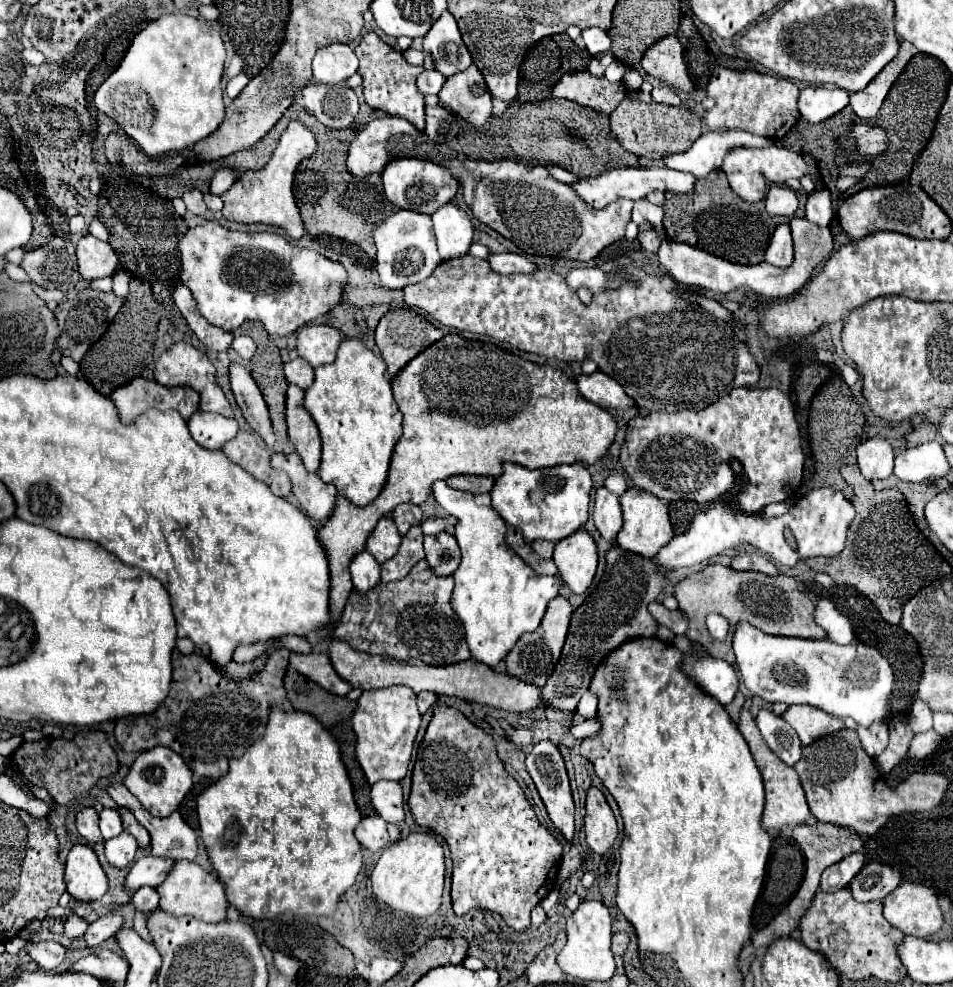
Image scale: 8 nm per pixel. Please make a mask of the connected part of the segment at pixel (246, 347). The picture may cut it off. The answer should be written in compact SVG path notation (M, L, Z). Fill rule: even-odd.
M242 335L242 337L236 337L236 339L234 339L232 349L234 349L242 359L252 359L252 355L254 355L254 351L256 351L256 345L254 345L252 337Z

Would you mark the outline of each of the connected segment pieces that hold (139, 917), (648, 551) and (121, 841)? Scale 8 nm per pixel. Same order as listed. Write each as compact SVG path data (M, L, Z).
M136 911L136 917L134 917L134 931L144 939L144 941L148 941L148 943L152 943L152 937L150 937L150 933L148 933L148 929L146 929L146 915L142 915L140 911Z
M630 487L620 497L620 505L622 505L622 511L624 511L624 527L620 529L620 533L616 537L616 543L622 549L630 549L632 553L638 553L642 557L654 557L674 537L668 507L662 499L642 491L638 487Z
M120 833L118 837L106 841L106 859L110 865L124 869L126 865L130 865L134 861L136 849L138 849L138 845L136 845L134 837L130 837L130 833Z

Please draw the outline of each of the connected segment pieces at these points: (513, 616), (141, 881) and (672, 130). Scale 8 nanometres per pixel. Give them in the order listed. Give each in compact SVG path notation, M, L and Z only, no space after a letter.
M436 481L432 485L432 495L434 499L454 517L458 517L458 525L456 525L456 539L458 545L462 549L462 563L460 567L454 571L454 593L452 593L452 609L458 615L458 619L464 625L466 631L466 643L470 647L470 653L476 661L488 665L490 669L494 669L514 647L514 643L520 639L522 633L528 631L536 631L544 611L548 607L548 601L552 597L558 595L558 589L562 585L560 577L546 577L546 575L538 575L534 573L534 569L530 569L508 545L506 545L506 525L502 521L502 517L486 505L478 505L472 493L464 493L458 489L448 487L444 481Z
M146 855L146 857L138 859L134 863L134 867L128 871L126 881L124 881L124 889L128 893L134 893L140 887L156 887L166 879L172 865L174 865L174 861L170 861L170 859Z
M632 91L610 115L610 129L626 151L646 159L662 159L666 155L684 153L690 149L690 145L702 133L702 119L684 105L662 105L652 101L650 93Z

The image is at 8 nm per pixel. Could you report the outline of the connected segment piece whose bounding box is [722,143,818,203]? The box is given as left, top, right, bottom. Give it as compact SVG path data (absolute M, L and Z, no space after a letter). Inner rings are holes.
M776 143L770 145L770 147L762 147L762 149L746 149L746 147L732 149L724 157L722 171L726 173L730 187L748 203L756 203L756 201L764 199L770 185L780 185L790 177L800 179L804 173L810 173L814 183L818 183L818 171L816 169L810 169L798 153L794 153L794 151L786 149L786 147L780 147ZM814 171L816 171L816 175L814 175Z

